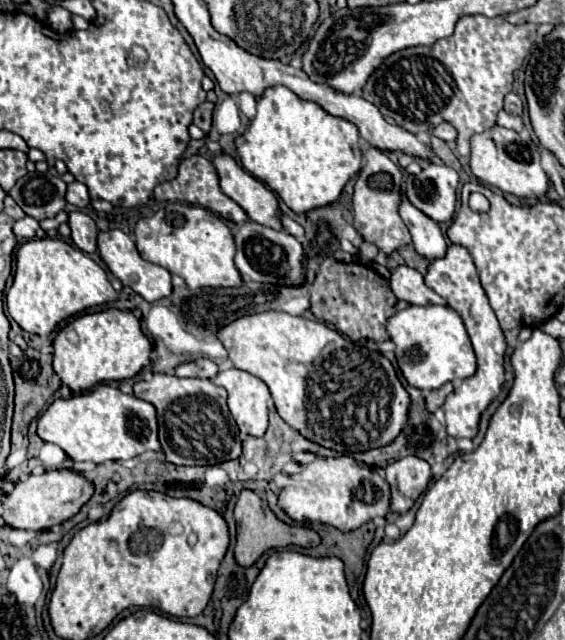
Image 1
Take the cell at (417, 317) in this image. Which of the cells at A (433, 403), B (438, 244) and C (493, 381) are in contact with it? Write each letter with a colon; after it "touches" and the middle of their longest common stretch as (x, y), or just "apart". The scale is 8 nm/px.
A: touches (440, 387)
B: apart
C: touches (469, 339)

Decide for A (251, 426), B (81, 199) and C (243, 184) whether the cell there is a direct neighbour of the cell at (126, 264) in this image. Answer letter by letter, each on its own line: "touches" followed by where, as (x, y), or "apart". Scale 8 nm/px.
A: apart
B: apart
C: apart

